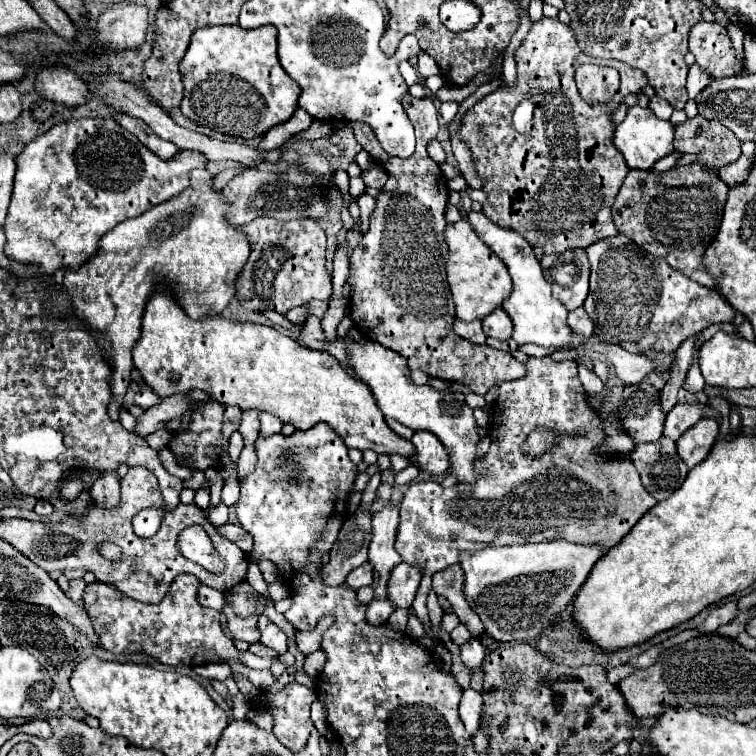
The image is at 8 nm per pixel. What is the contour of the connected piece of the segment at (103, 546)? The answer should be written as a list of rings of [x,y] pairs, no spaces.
[[[110,541],[100,543],[100,545],[98,545],[98,553],[100,553],[104,559],[108,559],[108,561],[120,561],[120,555],[122,555],[120,547],[118,547],[118,545],[112,545]]]

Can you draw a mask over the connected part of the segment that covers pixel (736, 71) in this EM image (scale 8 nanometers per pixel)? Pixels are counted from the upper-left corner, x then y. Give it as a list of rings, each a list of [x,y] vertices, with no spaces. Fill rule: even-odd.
[[[700,21],[690,31],[690,51],[700,69],[712,79],[742,75],[746,71],[744,55],[732,49],[732,41],[720,23]]]

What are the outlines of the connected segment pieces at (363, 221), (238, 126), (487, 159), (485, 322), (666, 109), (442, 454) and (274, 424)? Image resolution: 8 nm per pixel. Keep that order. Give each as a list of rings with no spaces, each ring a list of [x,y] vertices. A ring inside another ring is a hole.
[[[366,193],[360,195],[358,197],[358,207],[360,207],[360,231],[366,233],[368,231],[368,217],[372,213],[372,209],[374,209],[374,197],[370,197]]]
[[[240,25],[198,29],[180,61],[186,85],[182,115],[198,125],[242,139],[262,137],[274,125],[288,121],[298,107],[300,87],[278,61],[276,33],[272,25],[250,31]]]
[[[542,17],[540,21],[532,25],[530,33],[526,35],[526,39],[516,51],[516,71],[518,75],[516,75],[514,87],[502,87],[486,95],[472,109],[468,109],[460,125],[460,139],[470,147],[476,173],[482,179],[482,191],[488,195],[486,203],[482,205],[482,213],[492,223],[514,229],[532,247],[540,247],[548,255],[564,253],[576,247],[586,249],[600,239],[616,237],[618,231],[616,231],[616,225],[612,223],[610,209],[630,169],[624,163],[624,157],[618,153],[618,149],[612,143],[614,125],[608,117],[608,111],[616,109],[626,95],[638,93],[648,83],[646,75],[616,59],[604,61],[604,59],[584,55],[574,39],[570,25],[560,23],[556,17],[552,19]],[[584,63],[608,65],[620,73],[620,89],[616,91],[614,99],[608,105],[586,103],[576,93],[574,73]],[[532,85],[540,85],[542,93],[536,95],[532,127],[524,135],[520,135],[512,125],[512,113],[516,105],[522,101],[522,97],[526,97],[526,93],[532,89]]]
[[[500,307],[482,319],[482,327],[488,337],[500,339],[500,341],[508,341],[512,335],[512,321],[508,313],[504,313]]]
[[[657,94],[649,100],[648,107],[652,109],[658,118],[663,120],[670,120],[670,117],[674,111],[672,106],[666,100],[658,97]]]
[[[416,431],[410,439],[416,447],[416,465],[432,475],[444,475],[450,469],[450,453],[430,431]]]
[[[260,413],[260,421],[262,421],[262,427],[260,427],[260,437],[266,439],[274,433],[280,433],[282,429],[282,423],[274,417],[274,415],[268,415],[268,413]]]

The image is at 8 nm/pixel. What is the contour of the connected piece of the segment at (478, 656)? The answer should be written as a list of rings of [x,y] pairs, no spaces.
[[[470,639],[460,647],[460,661],[472,671],[482,665],[484,657],[486,657],[486,647],[478,639]]]

